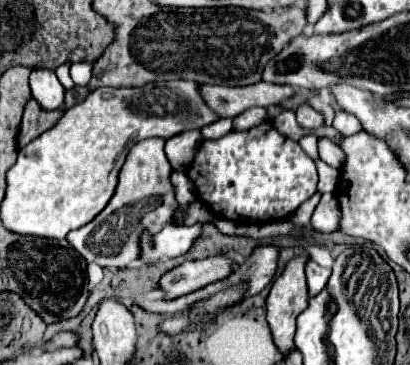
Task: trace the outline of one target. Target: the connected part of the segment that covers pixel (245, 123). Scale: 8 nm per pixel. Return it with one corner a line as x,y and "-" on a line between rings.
252,107
252,109
246,109
244,113
240,113
238,117
234,117
233,129
246,131
246,129
252,129
252,127
264,123
266,119
268,119
266,109
262,109
262,107

